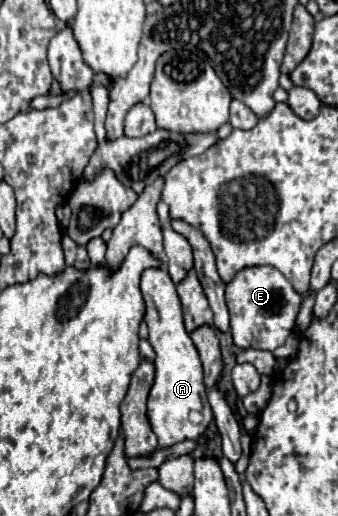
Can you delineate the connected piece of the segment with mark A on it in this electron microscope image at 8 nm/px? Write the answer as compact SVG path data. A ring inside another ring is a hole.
M147 268L141 274L141 292L147 306L145 322L149 326L149 342L155 350L155 384L149 392L147 414L153 432L159 438L159 446L173 446L183 440L197 440L213 421L213 413L207 400L203 368L199 352L185 330L183 306L177 296L175 282L165 268Z

